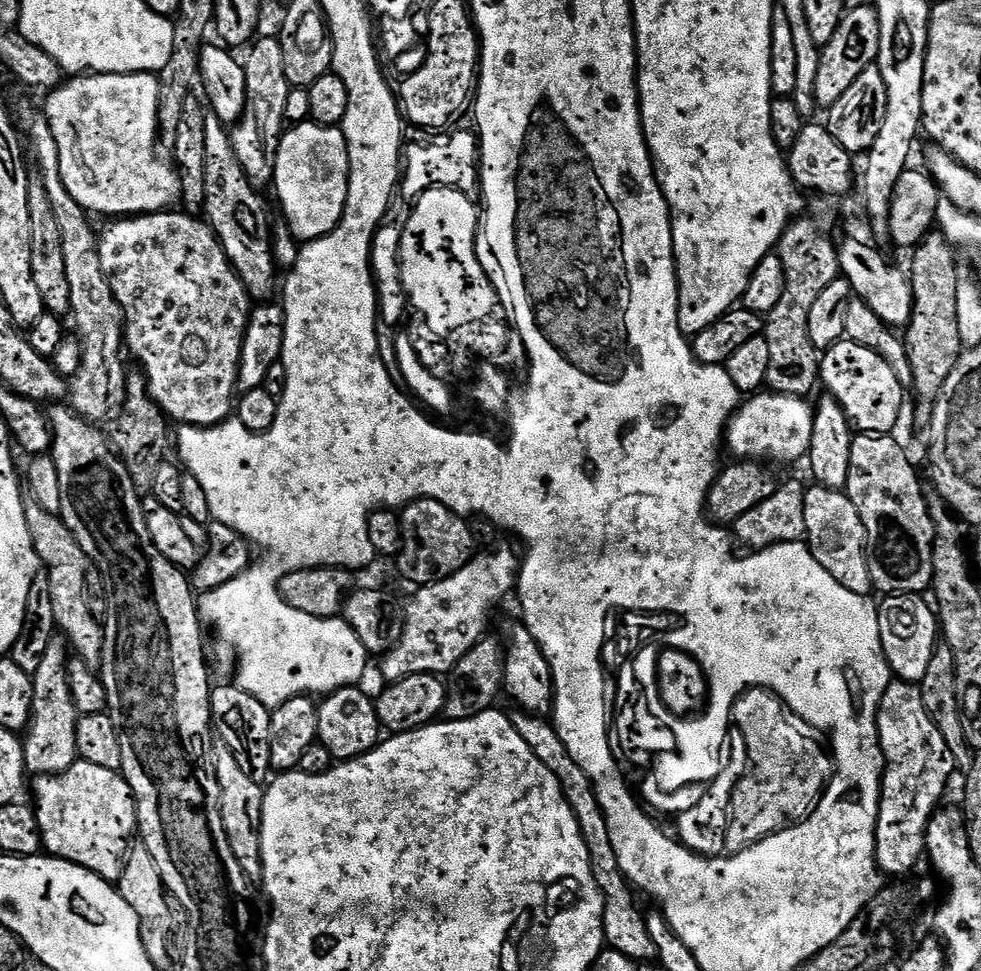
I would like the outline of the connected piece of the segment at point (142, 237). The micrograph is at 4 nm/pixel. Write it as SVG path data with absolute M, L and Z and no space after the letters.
M176 211L137 214L109 223L112 225L105 230L104 237L103 234L99 237L99 252L102 261L112 260L110 281L113 294L124 312L123 339L127 351L132 351L140 359L148 391L164 409L165 415L177 425L211 428L233 415L240 359L254 301L236 267L229 262L211 224L187 216L192 215L187 211Z

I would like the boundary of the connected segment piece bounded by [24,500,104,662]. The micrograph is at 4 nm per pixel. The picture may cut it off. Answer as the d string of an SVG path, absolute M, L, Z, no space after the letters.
M35 500L25 505L24 513L35 550L48 578L57 629L67 637L75 655L77 652L84 662L99 661L104 650L104 630L101 621L96 621L96 616L88 605L88 555L59 515L48 513Z

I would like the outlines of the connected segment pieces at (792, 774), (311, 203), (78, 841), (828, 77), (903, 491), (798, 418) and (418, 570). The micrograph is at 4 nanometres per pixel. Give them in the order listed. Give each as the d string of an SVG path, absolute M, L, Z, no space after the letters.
M767 688L748 689L732 707L731 719L736 720L748 743L747 763L750 765L731 789L730 819L724 845L729 853L734 853L804 819L804 771L812 764L814 729Z
M305 122L289 127L280 137L274 189L288 215L287 231L297 241L317 240L340 225L349 182L350 158L343 127Z
M77 759L70 770L56 776L37 776L31 781L30 790L31 786L36 795L34 807L44 839L43 851L58 860L82 866L103 880L119 881L132 836L134 840L138 832L136 800L123 775Z
M865 6L847 9L840 19L834 38L823 45L818 62L818 79L814 84L816 103L821 109L829 110L857 81L858 76L868 67L875 65L880 49L880 23L875 7Z
M860 434L853 439L849 478L846 491L854 506L860 511L862 526L866 526L868 539L868 565L873 589L881 594L915 593L924 594L932 587L934 562L934 538L936 525L934 516L928 513L928 500L920 485L920 476L908 461L902 445L892 434Z
M771 390L745 399L726 429L727 451L729 448L736 455L733 457L748 462L777 460L780 464L792 464L795 460L803 461L809 455L816 416L813 405L808 403L799 396L781 396Z
M426 498L405 505L400 514L404 540L396 558L399 572L414 586L435 584L465 567L468 556L476 544L471 528L459 513L452 512L445 504Z

